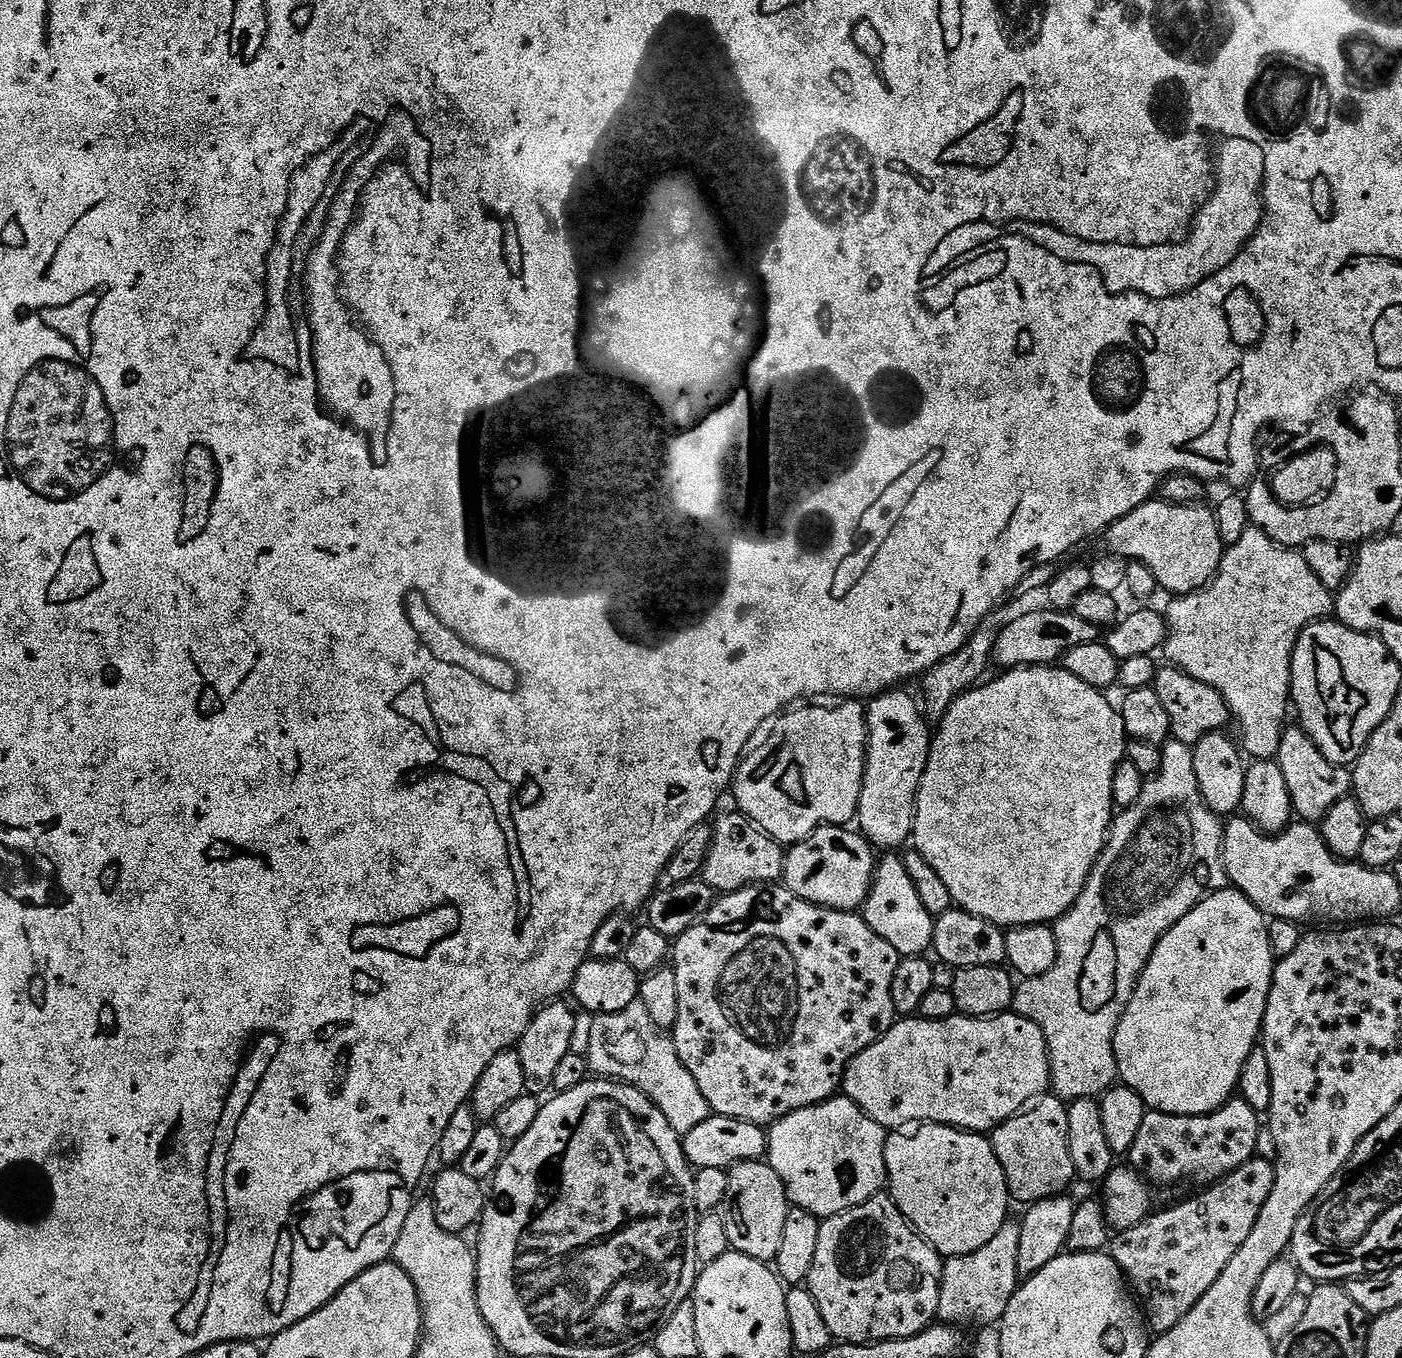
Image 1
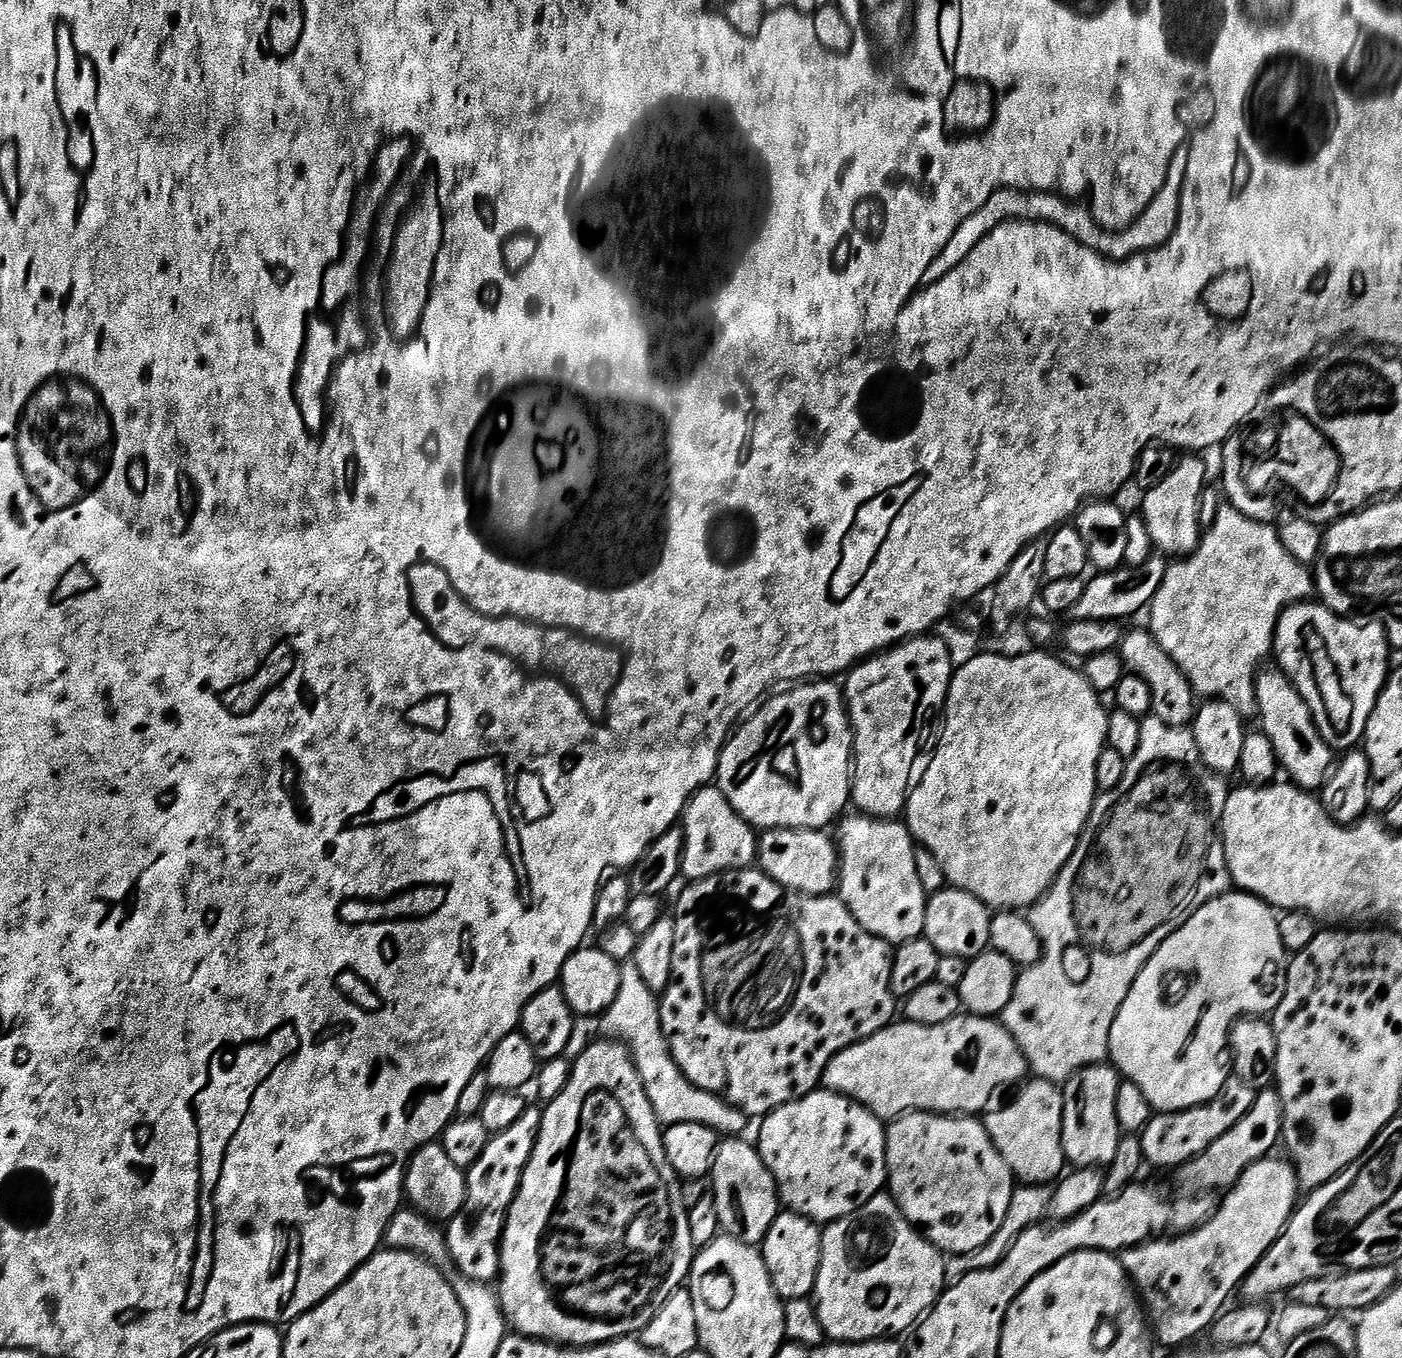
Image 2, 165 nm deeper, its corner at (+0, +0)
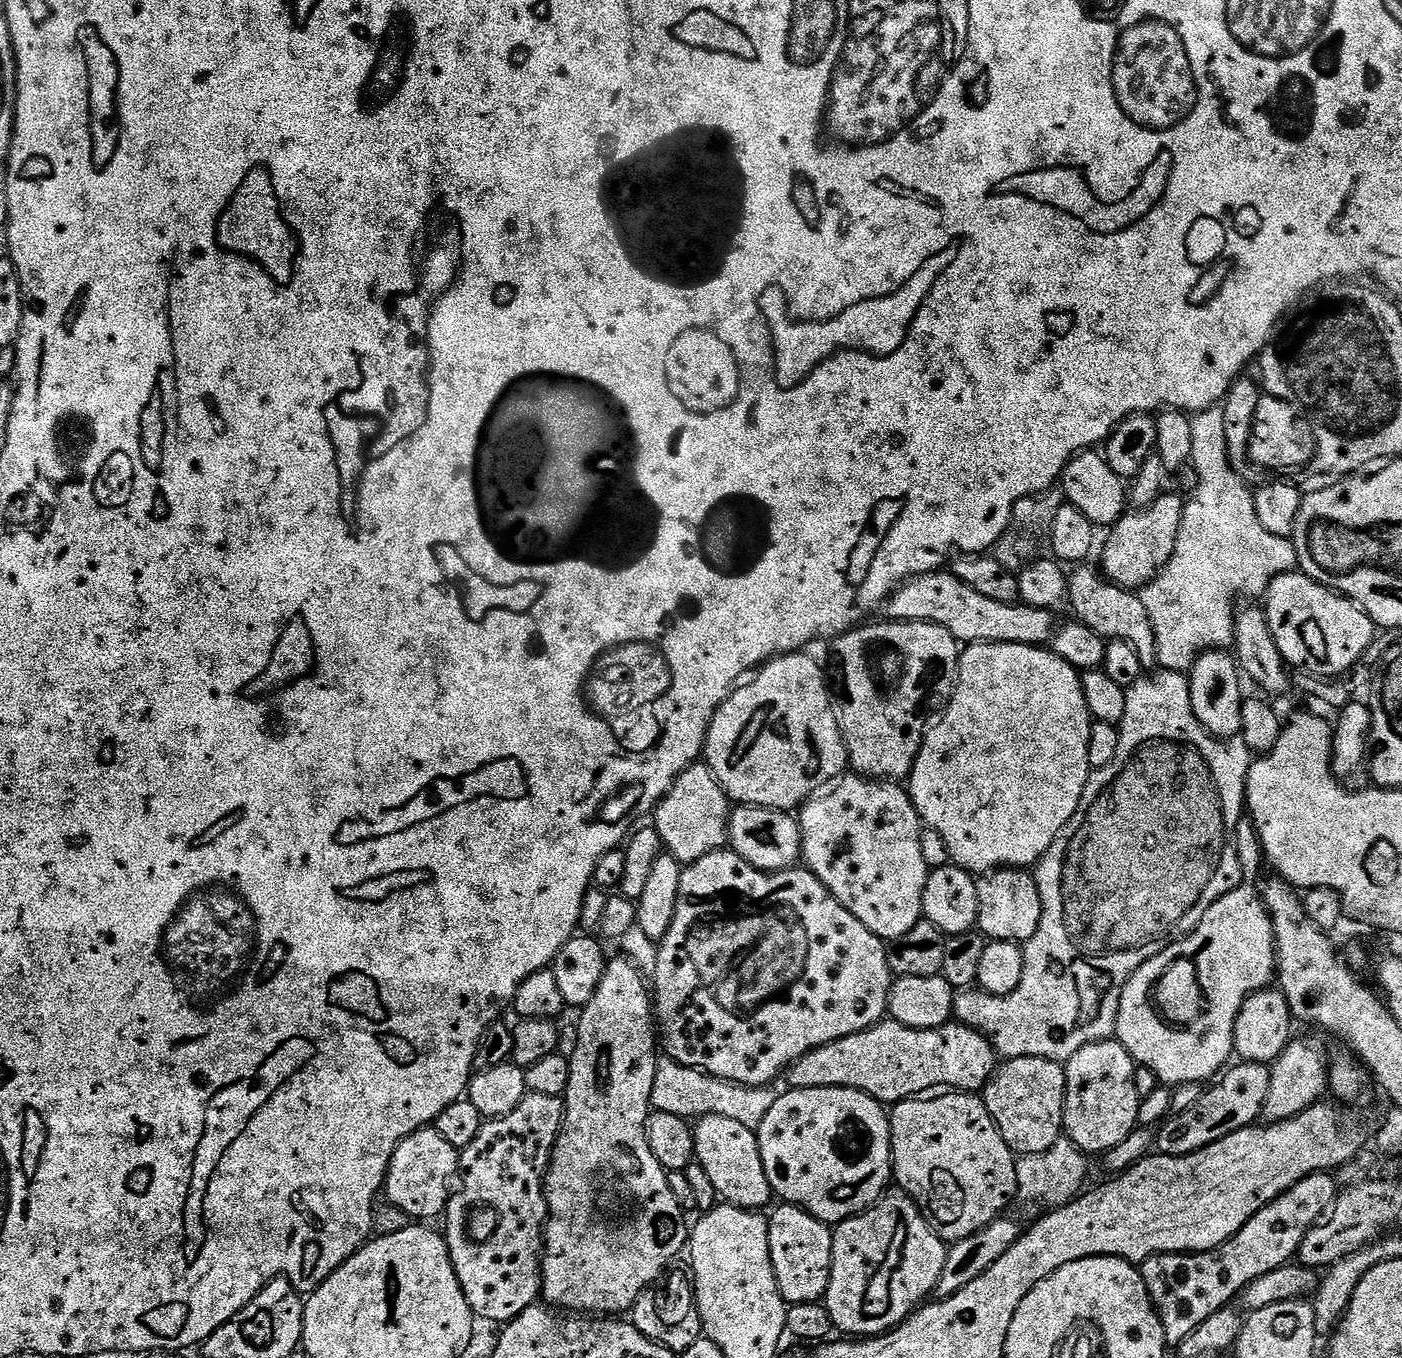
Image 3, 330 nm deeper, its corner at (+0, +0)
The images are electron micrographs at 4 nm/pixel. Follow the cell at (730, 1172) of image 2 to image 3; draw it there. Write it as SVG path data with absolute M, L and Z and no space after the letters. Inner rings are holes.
M701 1116L694 1124L694 1146L695 1163L706 1170L710 1182L714 1182L717 1197L723 1203L749 1210L764 1210L773 1203L774 1193L766 1178L766 1166L762 1166L760 1144L753 1129L742 1126L742 1122L734 1122L734 1118Z

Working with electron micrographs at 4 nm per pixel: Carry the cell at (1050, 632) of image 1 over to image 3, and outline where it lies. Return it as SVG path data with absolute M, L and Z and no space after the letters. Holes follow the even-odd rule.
M1161 494L1145 508L1125 511L1111 525L1108 541L1099 549L1102 575L1119 588L1142 590L1170 562L1178 542L1178 530L1184 517L1185 497Z

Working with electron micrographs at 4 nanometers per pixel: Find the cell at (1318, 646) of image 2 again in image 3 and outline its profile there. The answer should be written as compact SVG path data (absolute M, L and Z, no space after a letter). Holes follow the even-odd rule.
M1299 570L1274 578L1266 593L1267 600L1268 625L1274 634L1274 642L1278 642L1278 650L1293 669L1303 670L1311 676L1337 678L1351 672L1374 639L1372 619L1353 600L1314 582Z

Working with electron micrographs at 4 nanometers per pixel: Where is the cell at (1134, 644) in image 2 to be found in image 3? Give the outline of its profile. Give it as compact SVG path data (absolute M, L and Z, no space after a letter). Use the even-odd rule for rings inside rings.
M1076 566L1071 569L1068 577L1067 603L1072 603L1076 611L1075 619L1084 624L1094 634L1098 634L1105 642L1109 640L1125 640L1134 646L1142 666L1146 670L1157 667L1156 639L1154 626L1150 626L1150 614L1146 614L1146 606L1135 591L1119 588L1117 584L1107 580L1095 567Z

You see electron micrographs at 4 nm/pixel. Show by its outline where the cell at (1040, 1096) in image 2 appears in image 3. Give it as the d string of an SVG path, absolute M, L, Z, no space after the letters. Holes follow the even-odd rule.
M1014 1057L1012 1059L1005 1059L1003 1063L997 1067L996 1071L993 1072L988 1083L984 1085L982 1089L982 1099L986 1106L986 1110L990 1114L990 1118L994 1118L994 1122L998 1126L998 1130L1006 1142L1006 1146L1010 1146L1012 1151L1020 1156L1025 1156L1026 1154L1042 1154L1042 1150L1050 1150L1050 1146L1054 1146L1054 1142L1058 1142L1062 1139L1062 1133L1064 1130L1064 1099L1066 1098L1067 1085L1066 1068L1061 1061L1047 1060L1046 1058L1040 1057Z

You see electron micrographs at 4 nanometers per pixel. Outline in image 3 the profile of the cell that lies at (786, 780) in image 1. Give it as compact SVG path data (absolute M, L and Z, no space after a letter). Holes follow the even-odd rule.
M798 651L787 656L778 656L769 660L767 664L763 665L751 677L751 679L753 678L752 681L749 679L747 682L741 683L739 687L725 698L724 704L716 711L714 718L710 722L702 756L707 763L708 769L714 774L714 778L724 788L724 793L728 795L729 801L735 802L737 805L750 808L799 809L809 798L817 795L821 790L827 789L849 767L848 751L844 745L844 736L840 732L840 717L836 715L834 700L830 695L830 684L826 679L825 669L824 672L820 669L820 664L814 657L804 655L808 654Z

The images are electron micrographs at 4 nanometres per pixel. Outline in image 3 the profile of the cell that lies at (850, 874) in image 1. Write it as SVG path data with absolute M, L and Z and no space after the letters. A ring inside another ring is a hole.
M736 806L731 809L728 818L728 844L731 851L737 852L750 866L761 868L764 872L784 872L793 867L801 859L800 850L800 822L791 811L779 808L750 808Z

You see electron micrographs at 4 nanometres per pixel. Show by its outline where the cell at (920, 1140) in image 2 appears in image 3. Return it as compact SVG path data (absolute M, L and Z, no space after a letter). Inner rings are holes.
M945 1091L927 1098L902 1100L891 1109L892 1174L899 1191L911 1198L924 1220L945 1242L970 1238L1009 1211L1008 1203L1018 1196L1017 1153L1002 1138L983 1099L970 1092Z

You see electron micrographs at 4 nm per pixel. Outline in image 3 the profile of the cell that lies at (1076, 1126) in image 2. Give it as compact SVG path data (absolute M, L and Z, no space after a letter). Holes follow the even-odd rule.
M1099 1040L1093 1044L1082 1046L1078 1054L1074 1054L1066 1062L1066 1098L1064 1099L1063 1135L1074 1142L1085 1154L1105 1154L1125 1142L1126 1138L1138 1127L1138 1110L1141 1097L1138 1086L1134 1086L1134 1074L1137 1063L1128 1051L1120 1045L1119 1040Z

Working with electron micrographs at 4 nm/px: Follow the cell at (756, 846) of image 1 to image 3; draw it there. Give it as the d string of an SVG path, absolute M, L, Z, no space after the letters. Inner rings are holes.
M697 762L688 766L656 805L654 827L667 855L687 866L698 862L698 858L706 858L706 854L721 851L728 844L729 815L730 801L724 788L714 778L707 763Z

